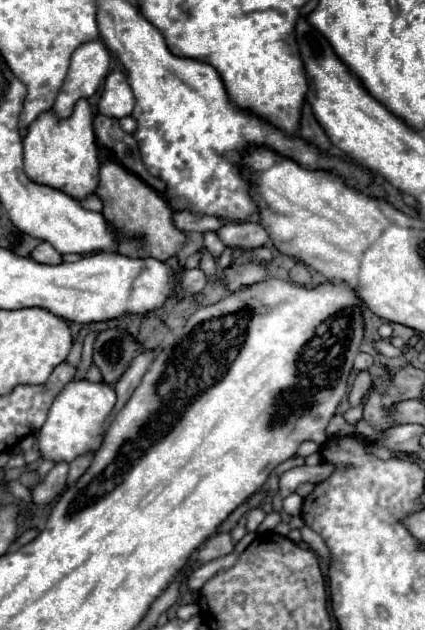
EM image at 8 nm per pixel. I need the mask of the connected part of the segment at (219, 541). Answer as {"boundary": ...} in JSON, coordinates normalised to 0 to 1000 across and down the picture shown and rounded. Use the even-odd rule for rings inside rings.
{"boundary":[[[511,848],[501,854],[492,854],[478,870],[468,873],[464,879],[464,889],[468,895],[487,895],[506,886],[520,886],[520,883],[534,883],[539,876],[548,873],[548,860],[544,860],[544,851],[539,848]]]}

